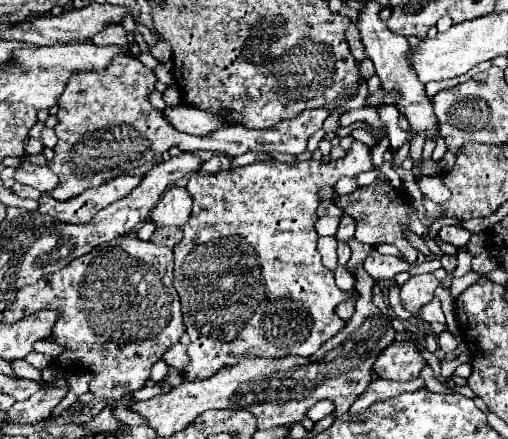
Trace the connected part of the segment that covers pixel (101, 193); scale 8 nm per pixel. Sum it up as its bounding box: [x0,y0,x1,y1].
[39,176,143,224]

